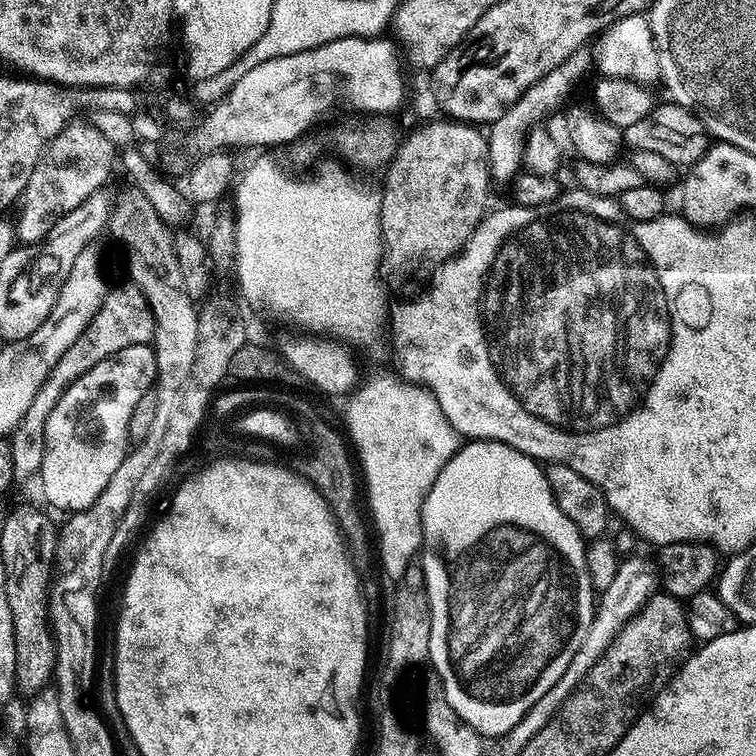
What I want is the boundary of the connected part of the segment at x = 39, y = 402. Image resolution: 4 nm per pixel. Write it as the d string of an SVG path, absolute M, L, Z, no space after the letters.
M124 282L116 289L109 291L100 304L100 308L94 314L94 318L78 334L78 342L58 358L54 370L50 370L48 381L40 387L38 394L34 394L34 402L30 402L30 410L24 416L24 421L15 432L11 433L12 465L16 471L15 479L24 480L27 476L35 477L42 466L42 454L44 453L44 430L46 418L50 410L58 402L58 398L64 393L64 389L72 384L82 374L86 374L98 362L110 359L111 356L127 352L130 346L139 344L151 345L156 330L155 318L152 316L151 306L143 296L140 288L131 282Z

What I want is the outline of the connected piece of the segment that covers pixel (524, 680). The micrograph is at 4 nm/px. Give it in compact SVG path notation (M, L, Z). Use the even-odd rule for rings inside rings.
M473 440L465 443L446 462L446 466L438 474L434 486L429 490L420 511L420 530L422 533L422 567L426 578L426 592L430 602L430 654L431 667L440 676L446 698L450 706L458 714L463 724L468 724L481 737L499 738L505 736L510 729L518 726L522 714L562 678L566 666L570 666L570 658L582 646L582 638L586 638L586 630L590 630L594 611L594 589L590 582L590 574L586 570L586 541L580 535L578 526L562 514L554 494L550 490L545 469L532 457L514 450L497 440Z

